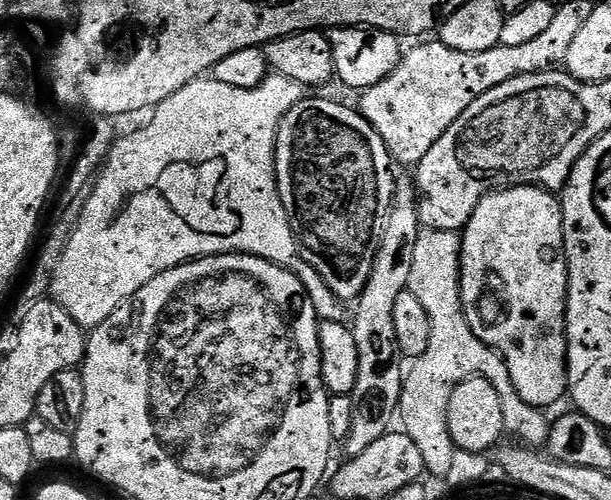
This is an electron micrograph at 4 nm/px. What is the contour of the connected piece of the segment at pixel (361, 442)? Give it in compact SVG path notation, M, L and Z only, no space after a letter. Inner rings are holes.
M414 183L403 184L395 192L395 201L391 204L391 213L387 216L387 229L382 229L377 240L375 265L373 274L369 274L369 282L360 294L355 312L353 331L357 338L357 354L359 355L359 381L355 387L359 405L354 405L353 426L349 438L345 441L347 456L354 457L377 438L387 435L387 415L394 413L399 406L405 379L405 357L397 340L397 326L394 325L393 312L397 306L397 298L407 291L409 270L413 270L413 250L417 250L417 238L421 231L419 223L419 201Z

